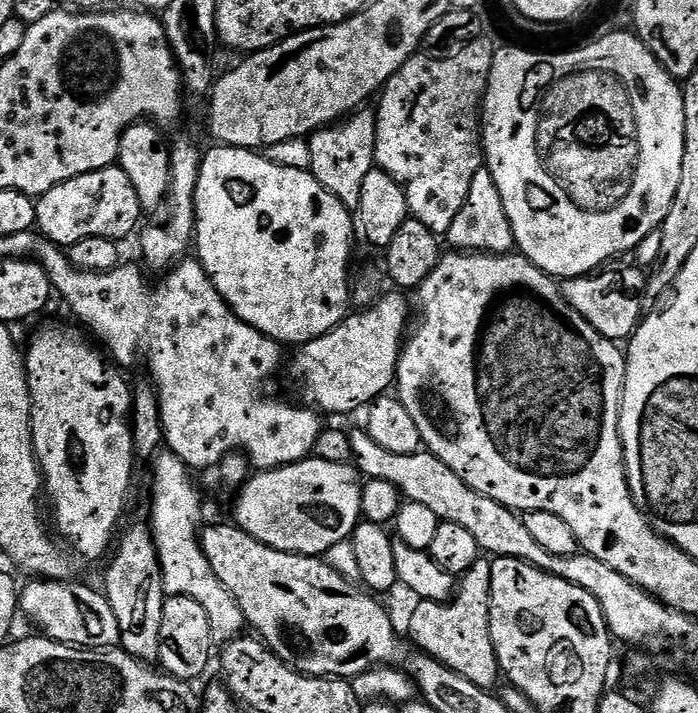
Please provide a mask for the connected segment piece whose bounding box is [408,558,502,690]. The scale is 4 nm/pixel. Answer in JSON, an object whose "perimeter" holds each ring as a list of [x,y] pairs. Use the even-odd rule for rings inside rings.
{"perimeter":[[[482,558],[478,562],[474,562],[474,566],[470,566],[470,570],[464,573],[462,579],[459,581],[458,591],[455,593],[455,595],[453,595],[451,600],[442,604],[434,602],[433,600],[420,600],[417,605],[417,608],[412,612],[412,617],[410,617],[408,620],[408,632],[410,635],[412,635],[413,642],[416,643],[422,651],[428,652],[424,654],[427,654],[429,657],[431,657],[431,659],[446,665],[451,672],[455,672],[456,675],[461,676],[463,680],[474,682],[474,686],[478,686],[479,688],[483,688],[485,690],[495,689],[495,684],[498,682],[501,683],[502,673],[500,670],[500,663],[496,657],[496,651],[494,650],[494,642],[490,638],[490,610],[488,607],[492,605],[492,560]]]}

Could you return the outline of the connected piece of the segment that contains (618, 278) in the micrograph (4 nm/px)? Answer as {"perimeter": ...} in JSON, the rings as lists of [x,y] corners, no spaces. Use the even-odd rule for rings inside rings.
{"perimeter":[[[632,266],[629,272],[604,272],[565,279],[562,291],[566,302],[608,340],[624,342],[635,332],[642,319],[640,304],[636,299],[646,288],[646,276],[639,267]],[[601,275],[601,276],[600,276]]]}

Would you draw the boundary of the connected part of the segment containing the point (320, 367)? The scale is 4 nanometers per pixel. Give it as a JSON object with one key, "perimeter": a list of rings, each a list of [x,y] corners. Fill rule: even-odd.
{"perimeter":[[[396,290],[389,296],[381,295],[375,303],[345,316],[334,330],[314,338],[309,344],[299,345],[295,349],[296,357],[286,364],[292,392],[297,396],[293,397],[301,405],[327,414],[356,412],[385,395],[396,383],[400,350],[410,328],[408,300],[404,296],[407,295]]]}

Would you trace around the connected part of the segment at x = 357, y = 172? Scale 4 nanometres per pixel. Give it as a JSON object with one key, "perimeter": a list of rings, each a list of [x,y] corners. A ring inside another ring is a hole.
{"perimeter":[[[361,107],[343,120],[319,128],[307,137],[310,146],[310,171],[312,177],[330,194],[338,197],[349,210],[355,210],[362,194],[366,174],[376,167],[376,114],[371,107]]]}

